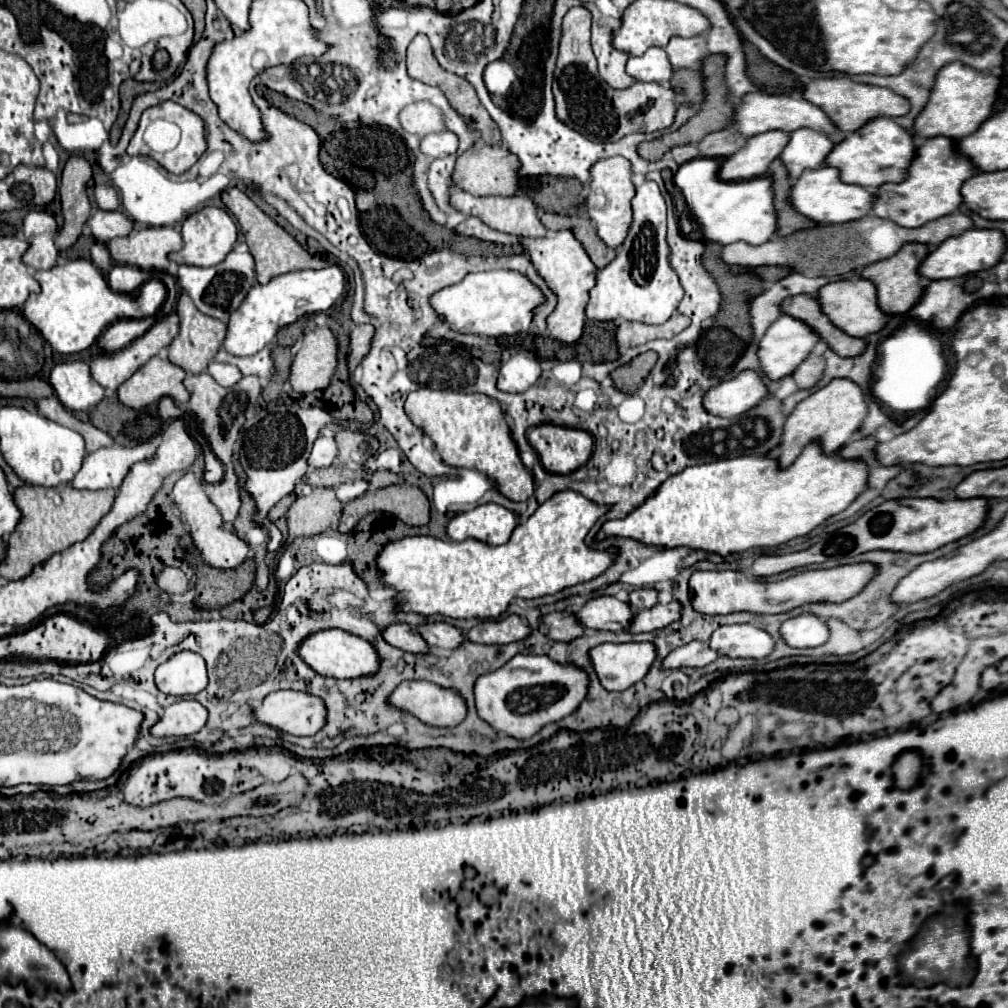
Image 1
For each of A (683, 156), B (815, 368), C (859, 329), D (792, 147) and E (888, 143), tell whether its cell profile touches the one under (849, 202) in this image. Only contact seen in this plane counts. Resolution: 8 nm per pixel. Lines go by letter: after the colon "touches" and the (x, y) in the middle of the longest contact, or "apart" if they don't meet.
A: apart
B: apart
C: apart
D: touches (806, 169)
E: touches (848, 183)

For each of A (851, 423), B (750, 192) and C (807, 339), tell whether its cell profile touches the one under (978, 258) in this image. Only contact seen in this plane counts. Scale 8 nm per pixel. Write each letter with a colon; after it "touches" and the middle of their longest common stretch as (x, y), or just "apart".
A: apart
B: apart
C: apart

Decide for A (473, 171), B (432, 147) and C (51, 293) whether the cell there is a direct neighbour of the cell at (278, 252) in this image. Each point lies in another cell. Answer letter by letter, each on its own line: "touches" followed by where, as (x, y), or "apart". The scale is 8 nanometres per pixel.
A: apart
B: apart
C: apart

